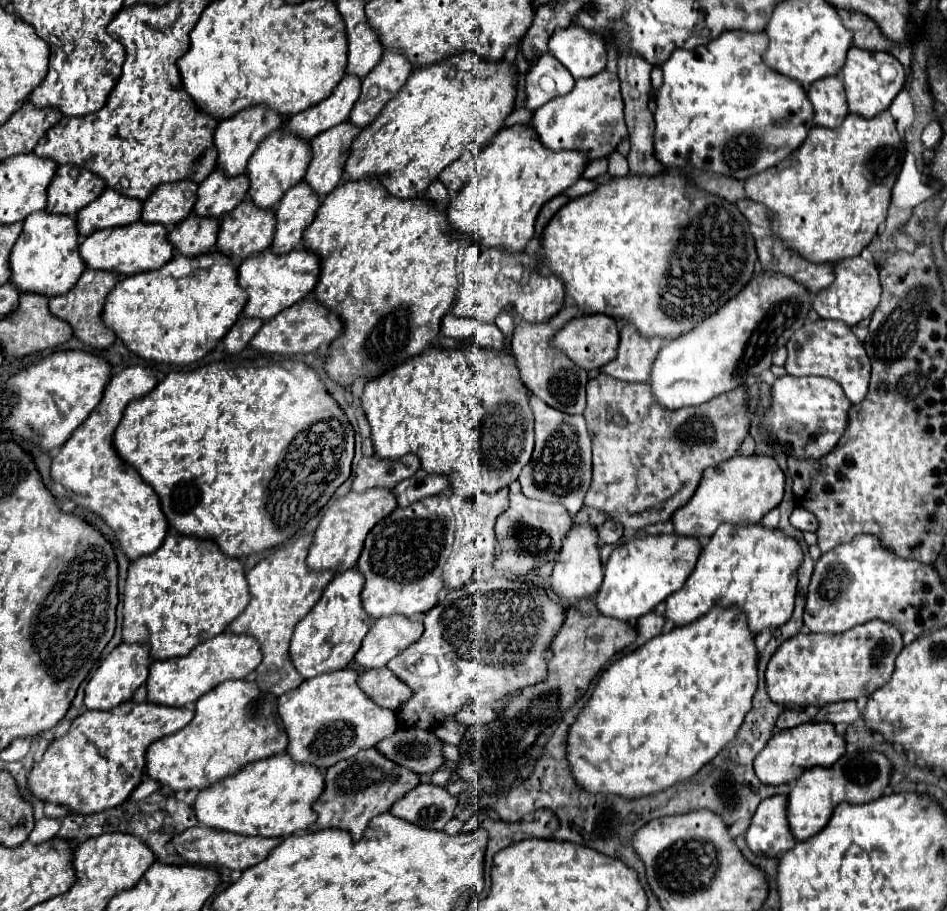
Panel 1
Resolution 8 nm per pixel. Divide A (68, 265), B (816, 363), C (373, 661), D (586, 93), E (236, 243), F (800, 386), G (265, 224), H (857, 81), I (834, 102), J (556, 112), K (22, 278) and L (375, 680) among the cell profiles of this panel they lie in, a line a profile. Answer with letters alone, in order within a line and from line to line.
A K
B
C
D J
E G
F
H
I
L

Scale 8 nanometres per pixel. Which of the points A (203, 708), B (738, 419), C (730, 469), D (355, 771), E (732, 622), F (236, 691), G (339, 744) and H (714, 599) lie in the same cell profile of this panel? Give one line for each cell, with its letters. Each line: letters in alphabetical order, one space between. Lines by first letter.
A F
B
C
D
E
G
H

